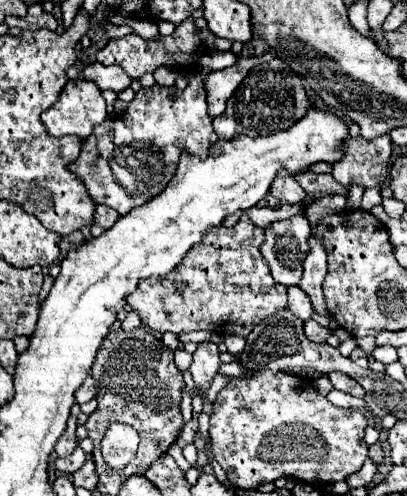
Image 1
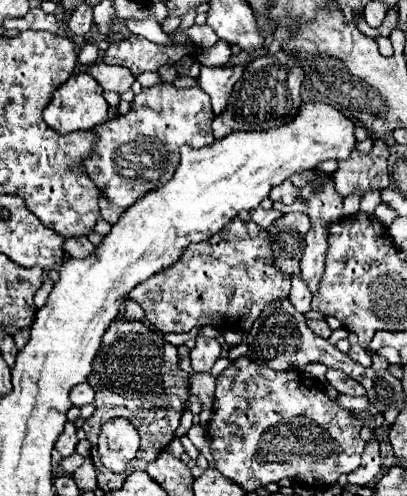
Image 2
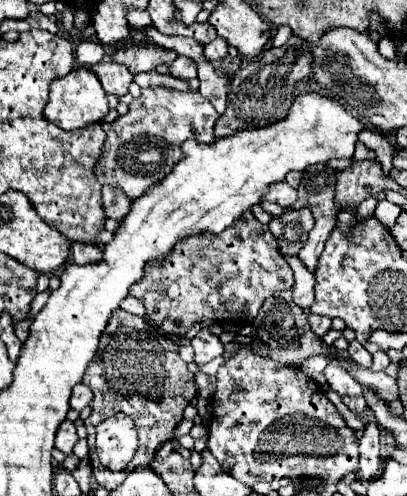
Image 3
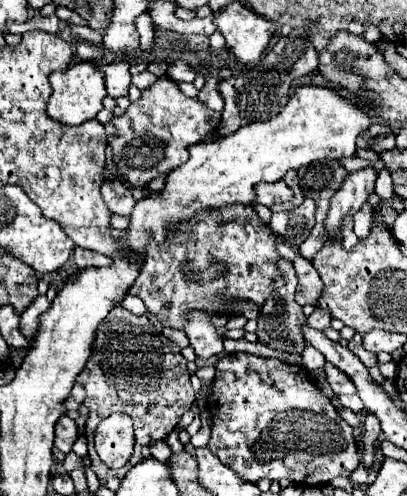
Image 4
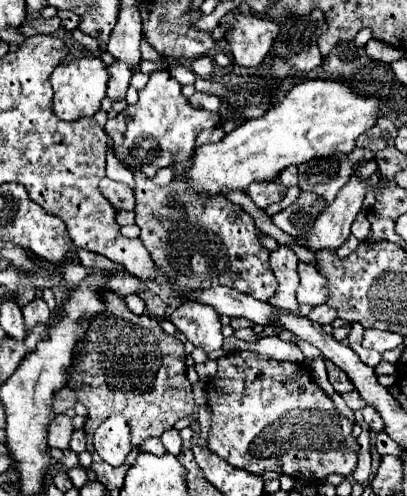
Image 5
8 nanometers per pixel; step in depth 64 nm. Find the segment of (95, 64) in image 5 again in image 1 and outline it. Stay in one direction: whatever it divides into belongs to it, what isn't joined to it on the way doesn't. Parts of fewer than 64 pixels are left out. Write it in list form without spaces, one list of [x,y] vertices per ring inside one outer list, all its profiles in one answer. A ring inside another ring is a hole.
[[[68,80],[66,86],[60,92],[60,98],[56,104],[52,104],[44,114],[42,114],[42,124],[46,126],[46,132],[50,136],[78,136],[80,140],[86,140],[92,132],[94,126],[102,124],[106,120],[106,102],[100,94],[100,88],[92,84],[90,80]]]

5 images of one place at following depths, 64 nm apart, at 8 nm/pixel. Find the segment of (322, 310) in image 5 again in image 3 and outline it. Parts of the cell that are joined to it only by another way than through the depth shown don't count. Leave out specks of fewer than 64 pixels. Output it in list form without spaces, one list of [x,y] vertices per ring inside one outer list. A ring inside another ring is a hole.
[[[310,314],[310,316],[308,316],[308,322],[310,322],[310,328],[312,328],[320,338],[326,336],[328,330],[330,330],[330,318],[326,318],[326,316]]]

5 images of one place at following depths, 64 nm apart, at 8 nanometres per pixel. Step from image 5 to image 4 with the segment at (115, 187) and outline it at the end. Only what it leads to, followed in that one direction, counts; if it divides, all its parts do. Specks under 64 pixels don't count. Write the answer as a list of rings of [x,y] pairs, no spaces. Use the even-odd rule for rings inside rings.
[[[104,182],[102,198],[104,198],[108,210],[118,216],[130,216],[132,208],[136,204],[136,198],[132,196],[132,192],[128,188],[124,188],[124,184],[120,184],[120,182]]]

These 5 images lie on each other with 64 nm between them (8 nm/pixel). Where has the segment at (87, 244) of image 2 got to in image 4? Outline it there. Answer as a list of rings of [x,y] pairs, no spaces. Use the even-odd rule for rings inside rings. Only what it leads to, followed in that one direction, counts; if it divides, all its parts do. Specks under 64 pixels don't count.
[[[80,246],[74,248],[74,262],[78,268],[88,268],[88,266],[108,266],[112,264],[108,256],[94,252],[94,250],[82,250]]]

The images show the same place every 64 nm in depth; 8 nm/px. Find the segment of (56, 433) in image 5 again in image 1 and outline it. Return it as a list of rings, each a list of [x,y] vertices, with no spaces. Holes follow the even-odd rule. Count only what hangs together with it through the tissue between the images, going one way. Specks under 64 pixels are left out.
[[[70,416],[67,421],[66,430],[62,434],[62,438],[56,442],[56,454],[60,458],[66,458],[72,454],[72,450],[76,448],[78,440],[76,438],[76,429],[78,425],[78,418],[76,416]]]

